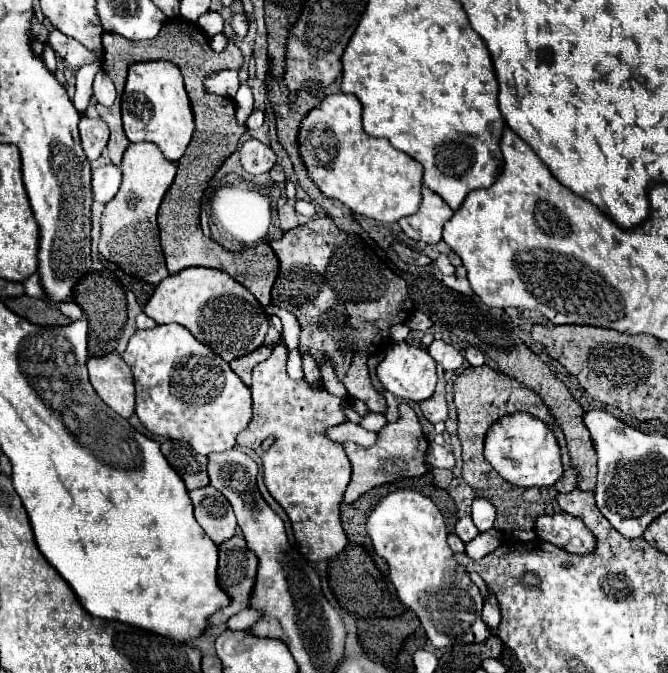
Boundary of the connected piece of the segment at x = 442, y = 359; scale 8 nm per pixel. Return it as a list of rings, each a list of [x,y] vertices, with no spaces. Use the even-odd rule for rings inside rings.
[[[434,340],[434,342],[428,346],[428,354],[430,354],[444,370],[458,370],[458,368],[462,368],[462,364],[464,364],[462,354],[460,354],[454,346],[446,344],[444,340]]]

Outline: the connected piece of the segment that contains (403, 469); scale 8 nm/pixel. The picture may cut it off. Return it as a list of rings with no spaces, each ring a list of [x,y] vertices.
[[[400,404],[400,420],[394,424],[386,424],[380,430],[380,438],[374,444],[374,448],[364,448],[358,444],[344,444],[348,458],[352,462],[352,480],[348,484],[348,490],[344,494],[344,502],[352,504],[356,502],[362,494],[366,494],[374,486],[382,486],[400,478],[414,478],[422,476],[426,472],[424,456],[428,450],[428,440],[422,434],[418,416],[408,404]]]

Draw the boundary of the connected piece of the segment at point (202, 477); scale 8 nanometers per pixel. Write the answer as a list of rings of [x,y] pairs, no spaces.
[[[166,440],[162,444],[162,454],[166,456],[168,464],[178,472],[178,476],[184,480],[188,490],[204,488],[208,484],[208,474],[206,474],[208,458],[194,452],[188,442]]]

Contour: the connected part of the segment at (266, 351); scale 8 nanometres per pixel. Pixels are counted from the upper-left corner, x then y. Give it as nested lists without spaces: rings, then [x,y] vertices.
[[[260,346],[256,352],[252,352],[252,354],[248,354],[248,356],[242,356],[240,360],[230,362],[230,368],[232,368],[232,370],[234,370],[234,372],[248,384],[252,368],[254,368],[258,362],[262,362],[264,358],[268,358],[268,356],[270,356],[270,348]]]

